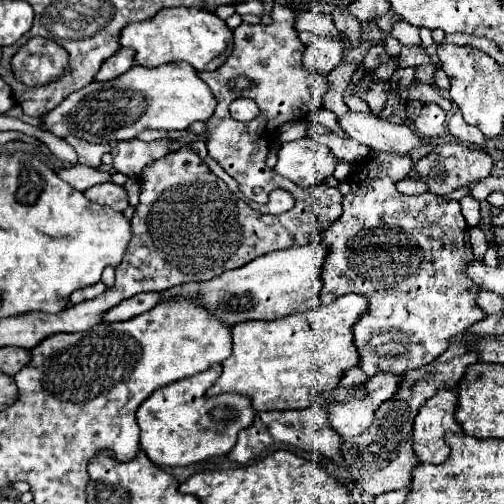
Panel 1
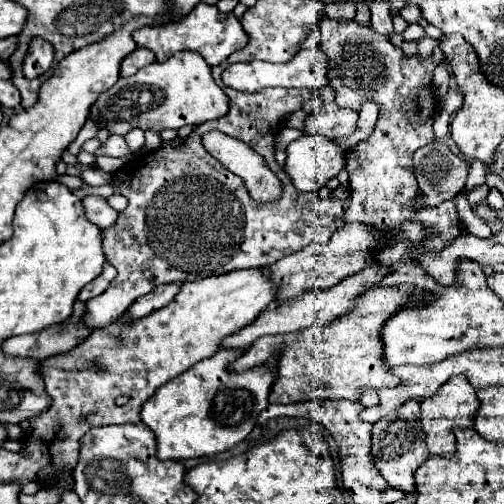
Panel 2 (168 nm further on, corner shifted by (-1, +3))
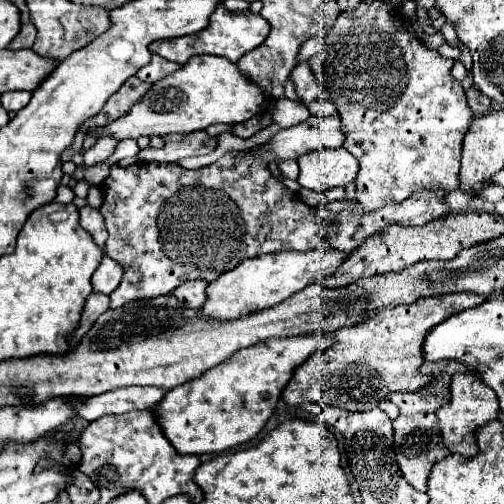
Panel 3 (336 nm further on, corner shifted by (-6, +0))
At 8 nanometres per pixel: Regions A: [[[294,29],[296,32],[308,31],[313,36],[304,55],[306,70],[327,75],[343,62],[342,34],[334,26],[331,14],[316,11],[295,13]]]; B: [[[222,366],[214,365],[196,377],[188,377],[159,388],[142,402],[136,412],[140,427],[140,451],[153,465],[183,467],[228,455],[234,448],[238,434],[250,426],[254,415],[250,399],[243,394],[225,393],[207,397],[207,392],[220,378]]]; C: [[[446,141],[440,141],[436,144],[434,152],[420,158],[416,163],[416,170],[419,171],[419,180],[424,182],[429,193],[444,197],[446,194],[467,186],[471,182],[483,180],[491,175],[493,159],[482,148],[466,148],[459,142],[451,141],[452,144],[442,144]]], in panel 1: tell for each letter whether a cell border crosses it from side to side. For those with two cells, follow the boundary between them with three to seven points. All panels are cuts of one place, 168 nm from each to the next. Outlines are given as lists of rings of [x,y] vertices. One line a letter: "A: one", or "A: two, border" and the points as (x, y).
A: two, border (341, 36), (316, 34), (313, 37)
B: one
C: one

